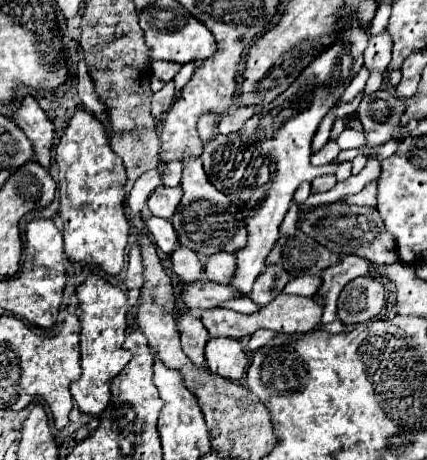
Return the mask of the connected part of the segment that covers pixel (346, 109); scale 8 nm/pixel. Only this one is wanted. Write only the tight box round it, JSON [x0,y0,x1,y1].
[334,91,362,119]

